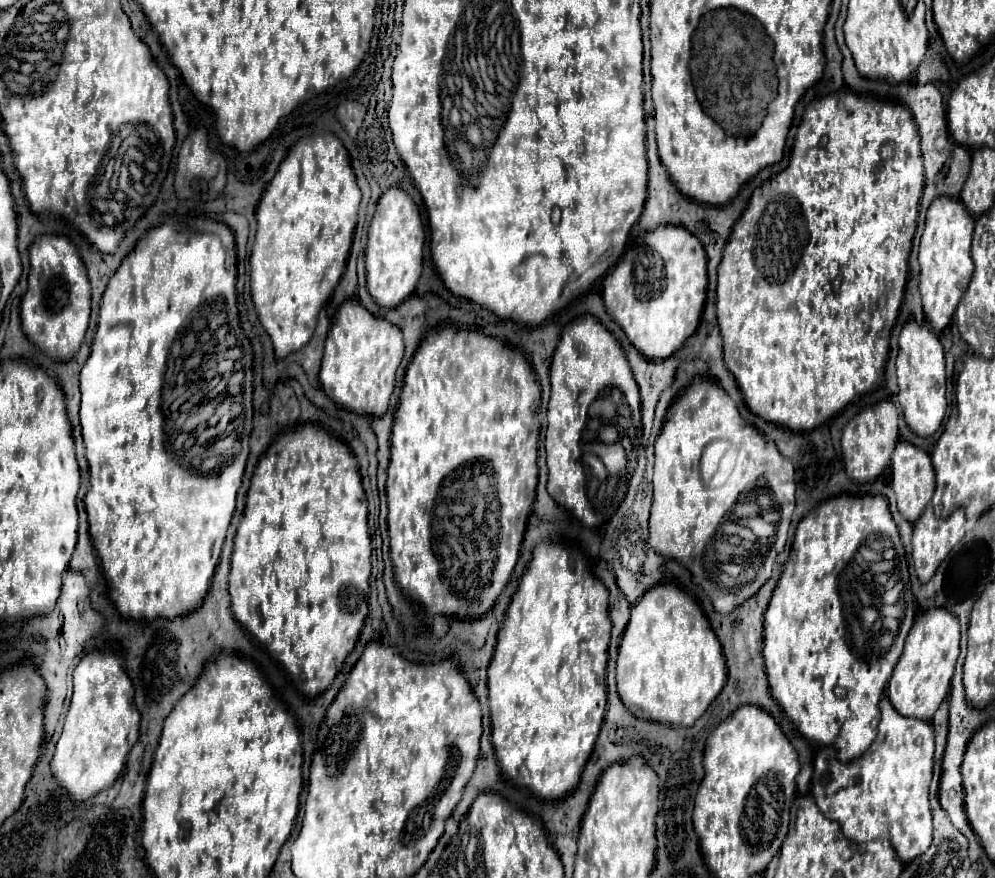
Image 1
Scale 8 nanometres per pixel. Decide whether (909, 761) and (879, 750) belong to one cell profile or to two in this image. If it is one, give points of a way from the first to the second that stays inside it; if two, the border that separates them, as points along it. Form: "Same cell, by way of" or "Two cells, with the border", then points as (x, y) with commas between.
Same cell, by way of (894, 758)

